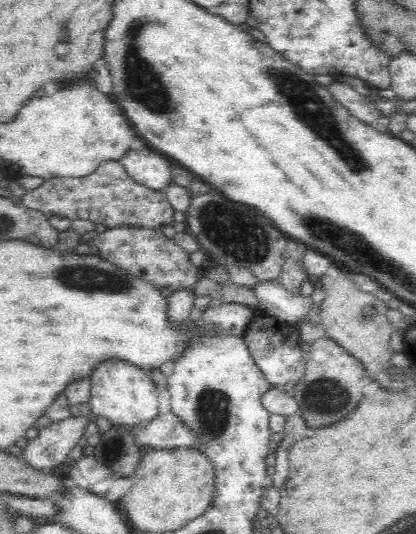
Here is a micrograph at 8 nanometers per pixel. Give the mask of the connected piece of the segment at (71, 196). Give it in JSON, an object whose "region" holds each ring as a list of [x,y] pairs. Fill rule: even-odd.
{"region":[[[103,161],[92,173],[79,178],[52,178],[44,181],[37,189],[27,191],[19,199],[26,208],[44,213],[48,219],[52,217],[66,217],[71,222],[77,219],[90,220],[95,224],[104,224],[107,228],[139,227],[160,231],[161,227],[173,225],[174,209],[166,200],[163,191],[153,191],[146,186],[136,184],[127,174],[119,161]]]}

